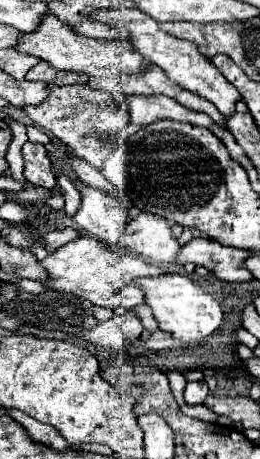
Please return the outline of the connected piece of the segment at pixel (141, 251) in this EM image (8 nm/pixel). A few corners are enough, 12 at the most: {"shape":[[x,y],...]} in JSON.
{"shape":[[138,214],[124,248],[154,264],[174,264],[180,242],[170,224]]}

